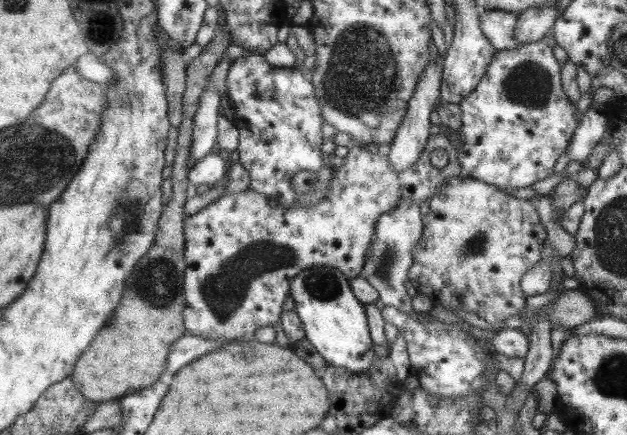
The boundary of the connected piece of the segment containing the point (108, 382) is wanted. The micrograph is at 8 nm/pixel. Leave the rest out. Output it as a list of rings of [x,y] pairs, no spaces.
[[[224,25],[222,29],[217,29],[212,40],[201,50],[201,53],[188,60],[185,68],[185,89],[182,97],[182,121],[180,127],[178,127],[178,144],[175,148],[172,175],[170,176],[172,195],[170,195],[167,206],[164,207],[163,215],[160,216],[158,230],[155,232],[155,240],[151,249],[140,258],[127,276],[126,286],[128,288],[124,288],[124,300],[120,300],[120,308],[116,308],[116,316],[112,316],[112,322],[108,322],[110,330],[108,328],[100,330],[100,336],[98,336],[100,342],[92,340],[92,348],[88,348],[88,352],[84,354],[86,358],[80,356],[80,360],[76,362],[76,372],[72,372],[72,376],[70,376],[72,384],[76,384],[76,388],[80,388],[79,393],[88,400],[96,403],[98,401],[118,400],[120,397],[152,386],[160,378],[160,374],[164,374],[164,366],[167,364],[167,356],[171,352],[172,343],[186,334],[183,320],[183,307],[185,306],[183,272],[186,270],[183,254],[186,247],[186,241],[183,237],[183,220],[186,216],[183,213],[183,205],[186,201],[185,193],[188,186],[187,173],[190,171],[186,167],[186,163],[188,162],[188,156],[191,156],[192,120],[194,114],[198,111],[199,98],[205,86],[207,86],[208,76],[212,74],[214,66],[219,63],[221,56],[224,54],[225,46],[230,42],[229,34]]]

